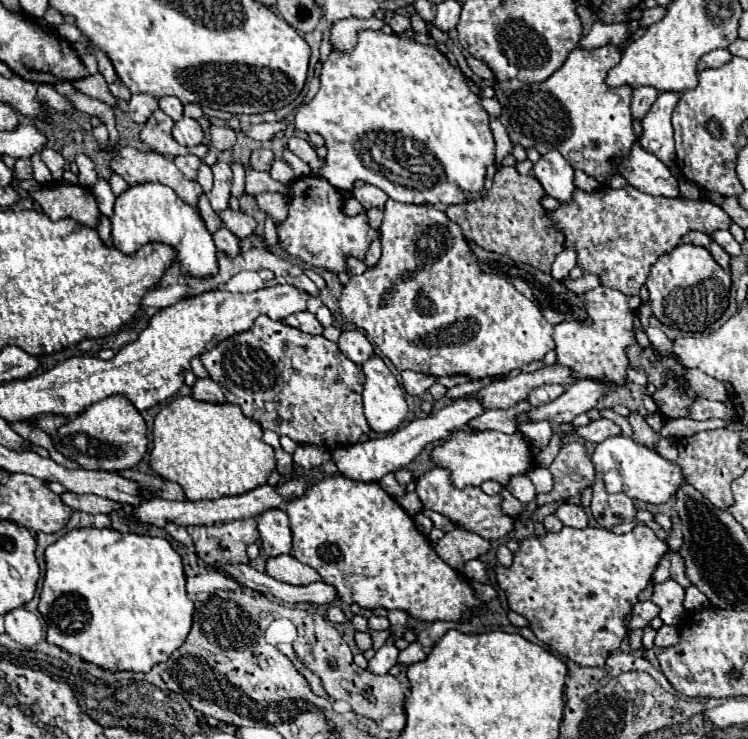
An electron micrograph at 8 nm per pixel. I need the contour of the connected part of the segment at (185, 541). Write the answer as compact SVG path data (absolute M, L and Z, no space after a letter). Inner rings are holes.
M168 523L168 525L166 525L166 531L168 531L168 535L172 535L172 537L174 537L176 541L180 541L182 545L192 547L192 537L188 535L186 527L182 527L182 525L174 525L174 523Z

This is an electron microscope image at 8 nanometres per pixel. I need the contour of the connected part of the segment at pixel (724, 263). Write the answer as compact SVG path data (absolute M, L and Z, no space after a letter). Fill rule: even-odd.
M712 241L710 243L710 247L708 247L708 251L712 253L712 257L714 257L714 261L722 267L722 269L726 269L728 271L728 267L730 267L730 255L716 243L716 241Z

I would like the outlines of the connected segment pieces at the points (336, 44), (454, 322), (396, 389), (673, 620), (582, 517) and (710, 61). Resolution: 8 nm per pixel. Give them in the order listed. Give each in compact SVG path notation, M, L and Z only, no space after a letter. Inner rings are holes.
M370 17L370 19L344 19L344 21L336 21L332 23L330 29L330 43L334 51L342 51L348 53L350 47L356 45L356 35L364 29L382 29L384 21L378 17Z
M388 199L386 205L384 205L384 219L382 219L382 225L380 225L380 243L382 243L382 259L378 261L378 265L372 267L372 269L366 269L362 275L350 275L348 285L342 289L340 313L342 313L342 317L346 321L354 323L360 331L364 331L366 337L374 341L374 345L382 351L382 355L386 355L392 361L392 365L398 371L406 371L408 369L408 371L416 371L416 373L424 373L424 375L434 375L434 377L470 375L470 377L482 379L482 377L506 375L506 373L510 373L514 369L520 369L526 363L542 361L544 355L554 349L552 325L544 319L540 309L530 299L526 299L520 291L516 291L510 281L504 281L500 275L486 275L486 273L482 273L482 269L478 267L476 255L472 253L470 243L464 237L460 225L450 221L444 211L432 209L432 205L404 205L404 203Z
M378 355L368 359L362 365L362 371L366 375L366 381L364 381L364 415L368 419L370 429L376 433L390 433L390 431L398 429L400 423L404 421L406 413L408 413L408 405L406 405L404 391L398 385L396 377L392 375L392 371L386 367L386 363Z
M672 579L654 585L654 593L652 593L650 601L660 607L658 617L664 621L664 625L676 627L686 613L684 605L682 605L684 603L684 589Z
M564 503L556 509L554 513L566 527L576 527L576 529L584 529L588 525L588 517L582 511L580 505L572 505L572 503Z
M716 49L716 51L706 53L706 55L700 59L698 69L700 69L700 71L702 71L702 69L708 69L708 67L716 69L716 67L726 65L730 59L732 59L732 55L730 55L730 51L728 51L728 49Z

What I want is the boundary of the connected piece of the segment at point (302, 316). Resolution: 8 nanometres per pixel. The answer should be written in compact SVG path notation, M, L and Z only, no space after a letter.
M300 311L300 313L294 313L290 317L284 319L284 323L288 323L290 327L296 327L304 333L310 333L310 335L322 335L324 327L320 325L320 321L310 313L310 311Z

